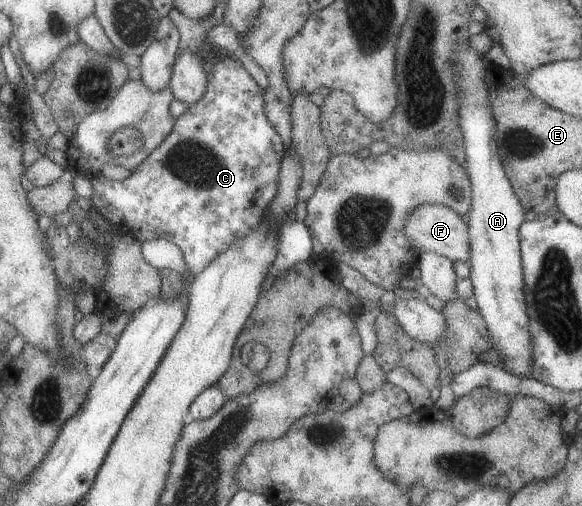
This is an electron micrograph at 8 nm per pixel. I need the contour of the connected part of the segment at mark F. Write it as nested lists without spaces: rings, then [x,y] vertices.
[[[421,204],[406,216],[404,234],[408,242],[420,251],[430,251],[460,262],[468,263],[470,260],[470,246],[468,244],[468,224],[466,219],[458,216],[447,206],[439,204]]]

